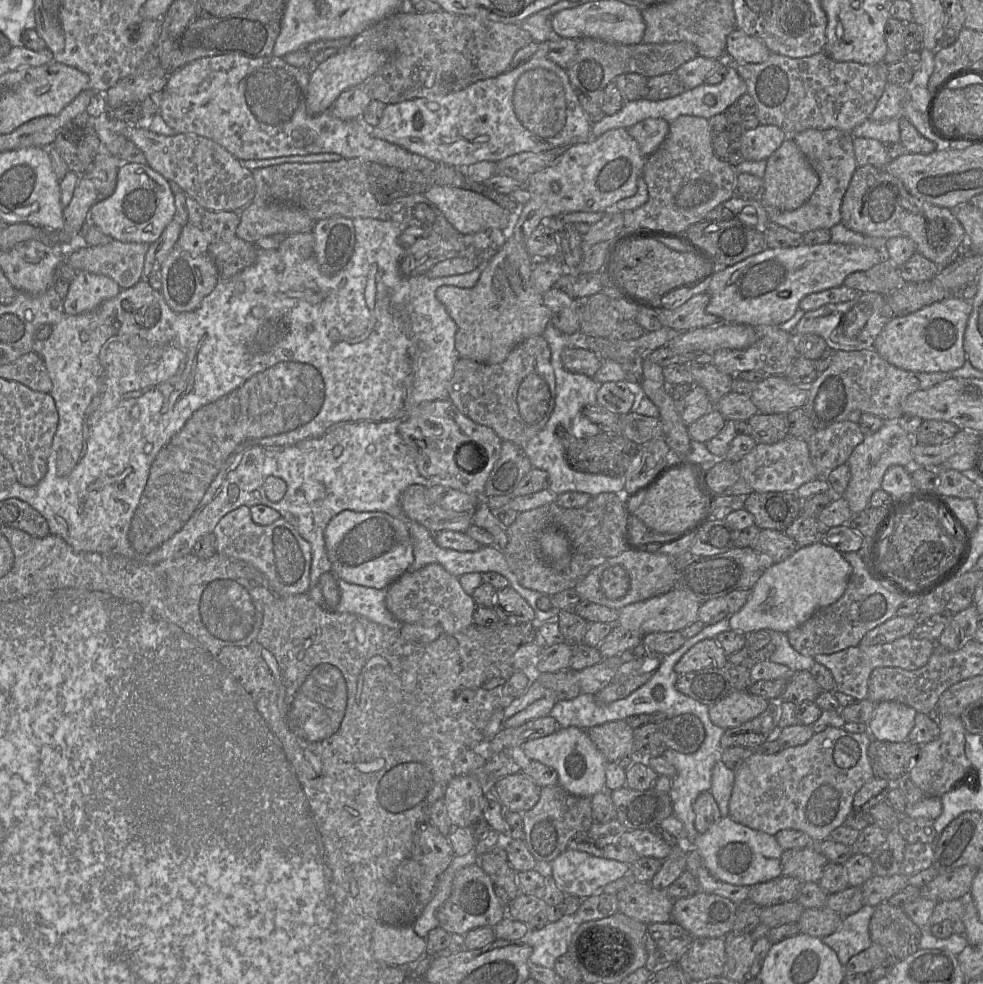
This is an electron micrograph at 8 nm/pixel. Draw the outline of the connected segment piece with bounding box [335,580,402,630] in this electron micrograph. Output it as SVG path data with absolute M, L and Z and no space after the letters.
M338 580L341 599L335 611L363 616L372 622L399 629L402 623L385 606L386 589L375 589Z

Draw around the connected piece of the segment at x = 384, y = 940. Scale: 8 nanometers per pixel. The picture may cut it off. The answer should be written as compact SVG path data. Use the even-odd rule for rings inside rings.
M379 922L374 928L373 955L385 966L412 966L427 954L426 949L427 940L417 935L411 925Z

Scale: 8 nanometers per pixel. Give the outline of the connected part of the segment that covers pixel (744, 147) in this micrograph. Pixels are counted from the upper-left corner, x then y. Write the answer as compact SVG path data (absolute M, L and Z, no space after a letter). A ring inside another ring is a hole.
M760 124L745 131L740 148L746 161L767 160L785 141L787 134L778 126Z

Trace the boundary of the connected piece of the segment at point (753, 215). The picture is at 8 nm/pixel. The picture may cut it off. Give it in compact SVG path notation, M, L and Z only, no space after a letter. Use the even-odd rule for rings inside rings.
M733 196L710 211L703 221L737 219L760 232L765 232L769 223L768 213L761 201Z

